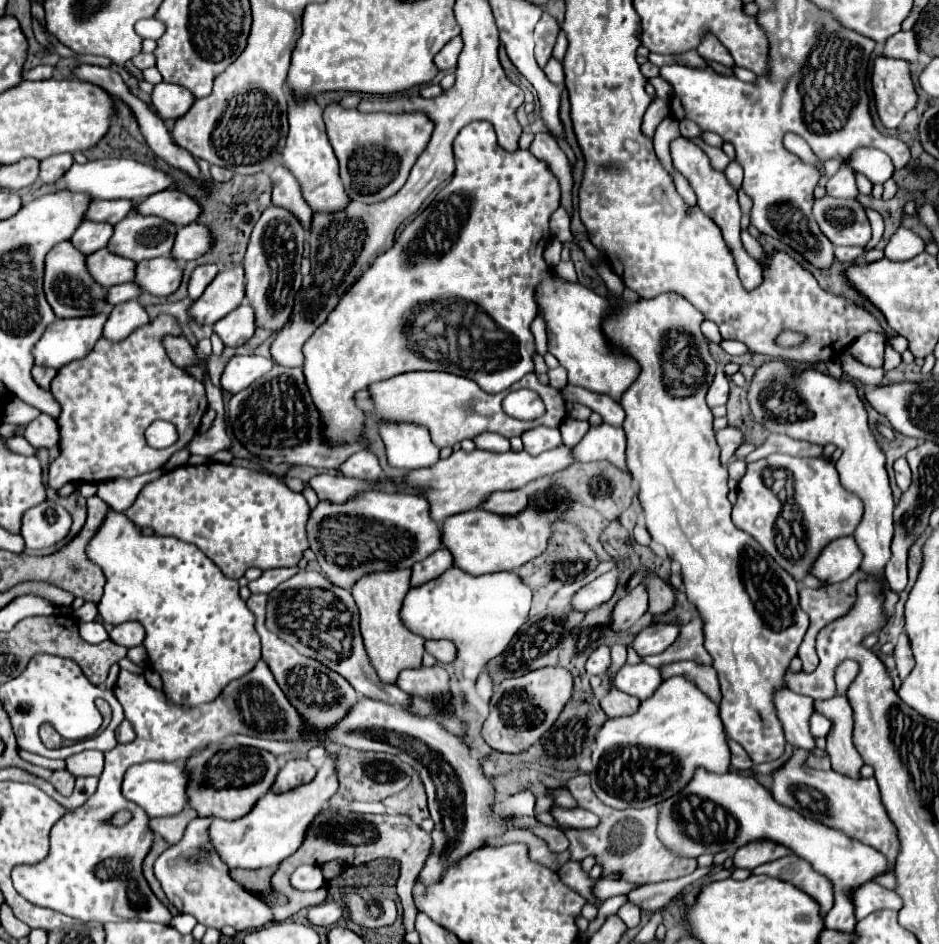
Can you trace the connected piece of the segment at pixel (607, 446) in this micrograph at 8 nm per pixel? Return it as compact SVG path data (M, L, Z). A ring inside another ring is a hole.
M601 422L599 426L589 426L587 434L575 448L579 462L607 460L621 470L625 468L625 432L611 424Z

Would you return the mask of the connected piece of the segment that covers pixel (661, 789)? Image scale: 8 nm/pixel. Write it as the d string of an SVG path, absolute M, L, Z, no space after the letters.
M673 676L661 682L657 692L643 700L639 710L631 716L607 720L601 732L597 734L597 748L593 750L593 790L601 802L613 808L645 808L653 804L661 804L669 796L675 796L689 784L693 772L697 768L705 768L707 772L721 774L729 772L729 746L725 738L725 730L719 718L719 704L709 700L695 684L681 676Z

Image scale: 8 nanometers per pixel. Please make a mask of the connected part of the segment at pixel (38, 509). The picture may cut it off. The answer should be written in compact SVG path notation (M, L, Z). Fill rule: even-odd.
M51 500L29 508L29 512L25 512L21 518L21 536L25 540L25 548L29 550L47 548L59 542L67 536L69 528L71 516L63 506Z

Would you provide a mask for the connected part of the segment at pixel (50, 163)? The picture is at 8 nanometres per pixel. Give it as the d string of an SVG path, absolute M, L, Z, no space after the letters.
M59 154L59 156L53 156L49 160L43 160L39 180L43 184L55 184L57 180L61 180L61 176L67 172L67 168L71 164L73 164L73 156L71 154Z

